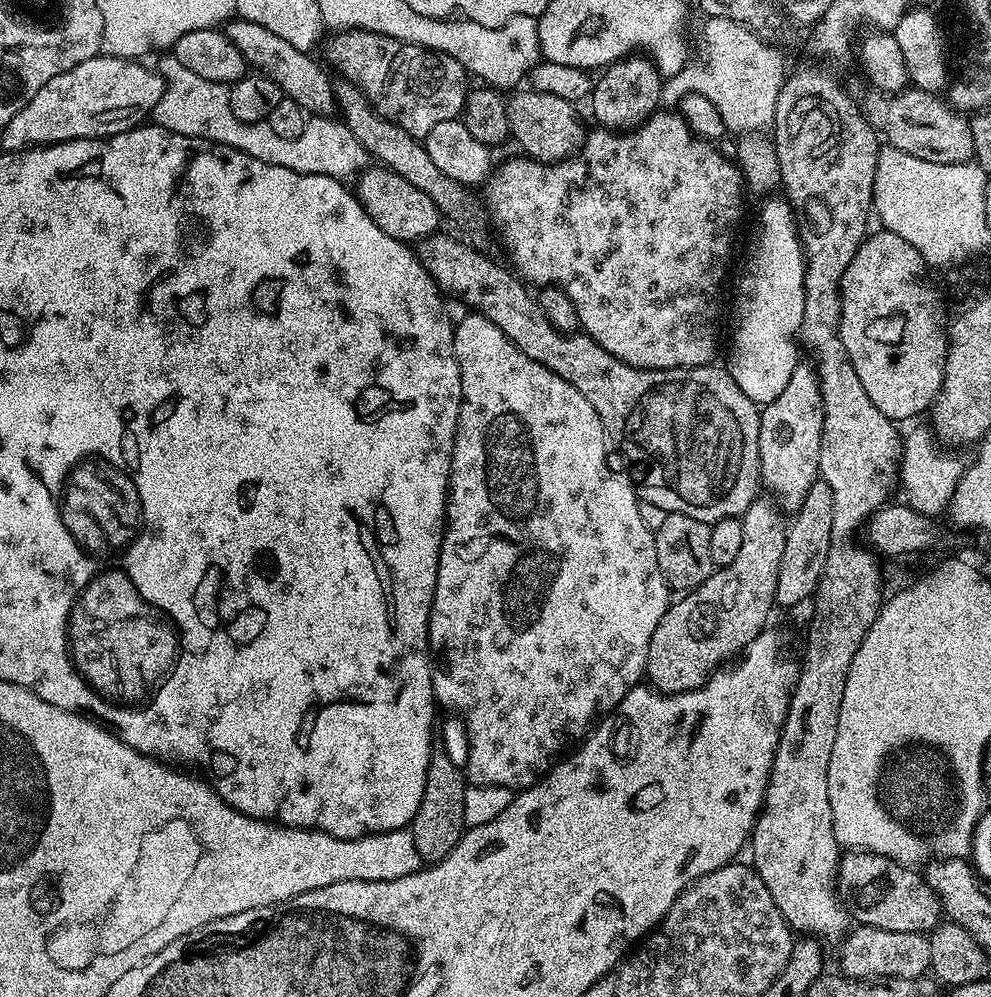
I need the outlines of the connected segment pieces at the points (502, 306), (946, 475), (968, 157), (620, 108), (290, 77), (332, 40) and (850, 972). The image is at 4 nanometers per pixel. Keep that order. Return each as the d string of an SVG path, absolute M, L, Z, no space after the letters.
M447 234L428 236L425 240L421 240L415 245L414 251L416 257L424 264L424 269L432 275L434 282L440 287L441 293L447 294L449 297L451 297L450 295L457 296L462 303L469 304L472 307L469 309L475 315L490 318L490 322L494 322L494 326L498 326L498 330L502 330L502 334L506 334L506 338L510 338L510 342L514 342L514 346L518 346L518 350L522 354L534 358L534 362L546 366L551 372L558 374L558 378L570 382L570 386L574 386L574 390L578 390L578 394L582 394L582 398L586 398L586 402L590 402L590 406L594 406L594 410L604 427L607 439L611 443L613 440L620 447L621 454L632 463L633 477L631 476L631 479L634 481L635 487L638 489L638 495L643 503L662 506L662 510L666 510L669 513L677 512L678 514L689 515L692 518L700 519L706 524L713 525L722 518L743 517L744 511L758 499L759 492L756 491L761 491L762 488L760 483L760 455L758 454L760 408L753 400L746 398L746 394L742 394L742 390L738 390L738 382L734 382L734 378L728 373L727 367L720 366L720 368L716 368L717 366L712 364L703 364L697 368L635 368L618 358L614 358L614 354L604 350L598 342L594 342L586 334L569 334L554 330L554 326L550 326L550 320L546 318L546 314L542 310L539 299L533 293L532 296L528 293L530 291L529 285L521 280L515 271L509 270L507 267L504 269L502 265L495 264L490 257L484 256L488 254L471 248L470 245L457 240L455 236Z
M929 425L918 426L908 434L906 432L902 440L898 477L905 501L915 512L933 518L947 509L964 469L958 457L940 447L941 443Z
M915 86L891 94L875 90L869 93L862 100L864 117L891 147L906 150L906 154L914 154L914 158L926 158L926 162L966 164L973 159L974 144L968 120L952 108L947 99Z
M629 54L624 59L608 65L599 76L592 85L590 97L597 125L609 130L631 130L640 127L661 107L662 77L655 63L647 55Z
M232 18L226 24L226 31L230 42L234 42L238 50L242 50L249 69L270 78L270 82L278 82L285 97L298 102L298 106L302 106L305 112L312 116L332 116L337 111L333 77L328 77L329 69L319 59L316 61L315 55L290 46L290 42L285 42L278 38L278 34L258 26L258 22Z
M361 28L340 30L330 36L322 44L323 59L366 94L378 115L402 126L412 136L422 138L438 122L450 122L463 113L470 91L470 73L458 58Z
M865 924L853 927L839 945L840 968L843 975L854 980L874 978L910 978L919 980L931 969L930 942L922 932L878 930L878 926Z

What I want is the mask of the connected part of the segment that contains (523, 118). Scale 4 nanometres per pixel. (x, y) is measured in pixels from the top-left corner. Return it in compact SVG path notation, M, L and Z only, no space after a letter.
M516 90L507 97L508 130L511 139L520 143L525 157L545 162L567 160L583 144L586 128L580 125L577 105L566 98L554 98L554 94L542 94L535 90Z

